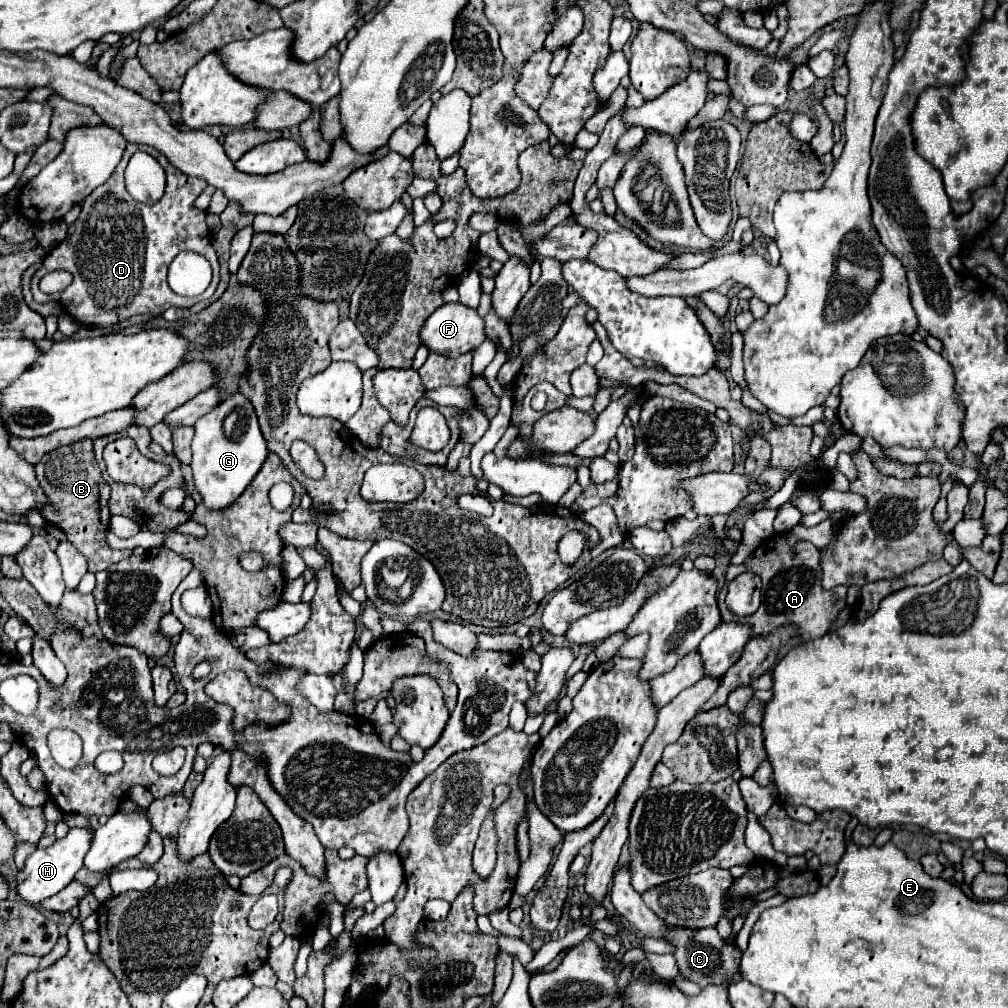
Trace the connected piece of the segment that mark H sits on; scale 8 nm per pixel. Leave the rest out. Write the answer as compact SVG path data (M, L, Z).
M71 827L67 837L57 839L51 847L47 849L35 849L27 861L25 861L25 869L19 873L17 877L17 891L19 895L29 901L29 903L41 903L43 899L59 893L65 885L69 885L75 877L75 873L81 869L83 857L91 847L95 829L91 827Z

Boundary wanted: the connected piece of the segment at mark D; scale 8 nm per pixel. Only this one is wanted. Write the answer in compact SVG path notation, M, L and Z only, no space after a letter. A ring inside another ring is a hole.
M129 143L125 153L123 153L123 159L121 163L117 165L113 177L97 187L81 205L81 213L77 217L77 221L73 225L69 225L69 233L67 237L49 251L49 255L45 257L41 269L35 271L33 279L31 279L31 293L33 293L33 299L37 303L45 303L45 293L39 291L37 283L39 279L53 271L53 269L67 269L71 275L73 275L73 283L59 295L51 295L51 299L57 299L65 305L67 313L77 319L79 323L83 325L109 325L109 323L117 323L117 321L123 321L127 317L133 317L133 315L161 315L167 307L191 307L199 301L205 301L213 295L217 283L219 283L219 261L217 261L217 255L215 255L215 249L211 247L211 239L209 239L209 227L207 227L207 213L197 209L193 203L195 199L199 197L199 193L207 187L207 181L205 179L199 179L199 177L189 177L185 173L181 173L179 169L175 169L167 159L165 155L161 155L157 149L153 147L141 147L137 143ZM135 151L145 151L149 155L153 155L165 169L167 173L167 187L165 187L165 195L161 197L159 203L155 205L143 205L139 201L135 201L129 191L125 189L125 183L123 183L123 171L131 159L131 155ZM181 251L193 251L193 253L199 253L203 255L211 267L213 267L213 281L211 285L203 291L203 295L197 295L197 297L183 297L183 295L177 295L173 291L169 291L169 285L167 285L167 269L169 269L169 263L181 253Z

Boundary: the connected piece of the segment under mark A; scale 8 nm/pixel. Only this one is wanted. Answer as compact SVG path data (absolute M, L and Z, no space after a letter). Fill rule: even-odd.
M773 535L771 539L767 539L765 543L761 543L749 557L745 563L741 565L727 565L727 573L725 573L725 585L719 591L719 609L721 609L721 617L731 621L731 609L725 605L725 595L727 595L727 583L731 579L735 579L739 573L743 571L755 571L761 575L763 579L763 589L761 589L761 607L749 615L743 617L745 623L753 623L753 635L765 635L767 631L773 631L779 625L785 623L797 623L799 625L799 637L801 641L811 641L817 639L821 635L825 635L825 631L829 631L833 627L833 623L837 621L839 613L845 609L847 605L847 585L839 585L831 591L825 591L821 587L821 557L819 557L819 549L813 547L813 543L805 543L805 541L797 541L795 545L789 545L785 535Z

